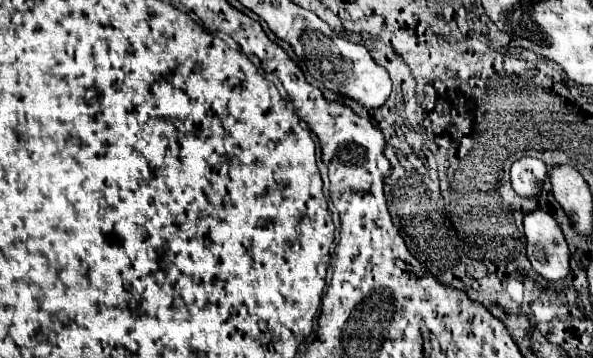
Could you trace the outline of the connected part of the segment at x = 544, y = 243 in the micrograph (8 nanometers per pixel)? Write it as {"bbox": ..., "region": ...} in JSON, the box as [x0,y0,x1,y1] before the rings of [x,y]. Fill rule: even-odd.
{"bbox":[524,207,570,281],"region":[[[540,207],[528,211],[524,215],[524,235],[532,269],[546,281],[564,279],[570,269],[570,253],[556,219]]]}

